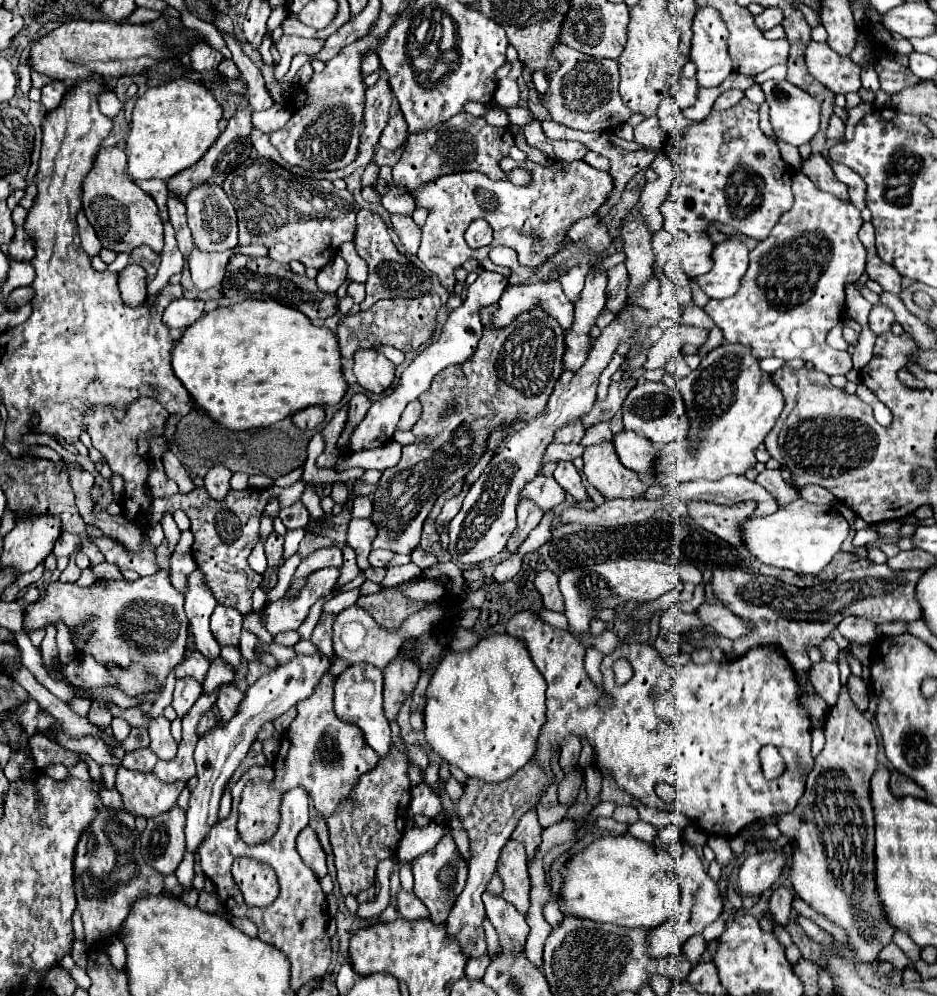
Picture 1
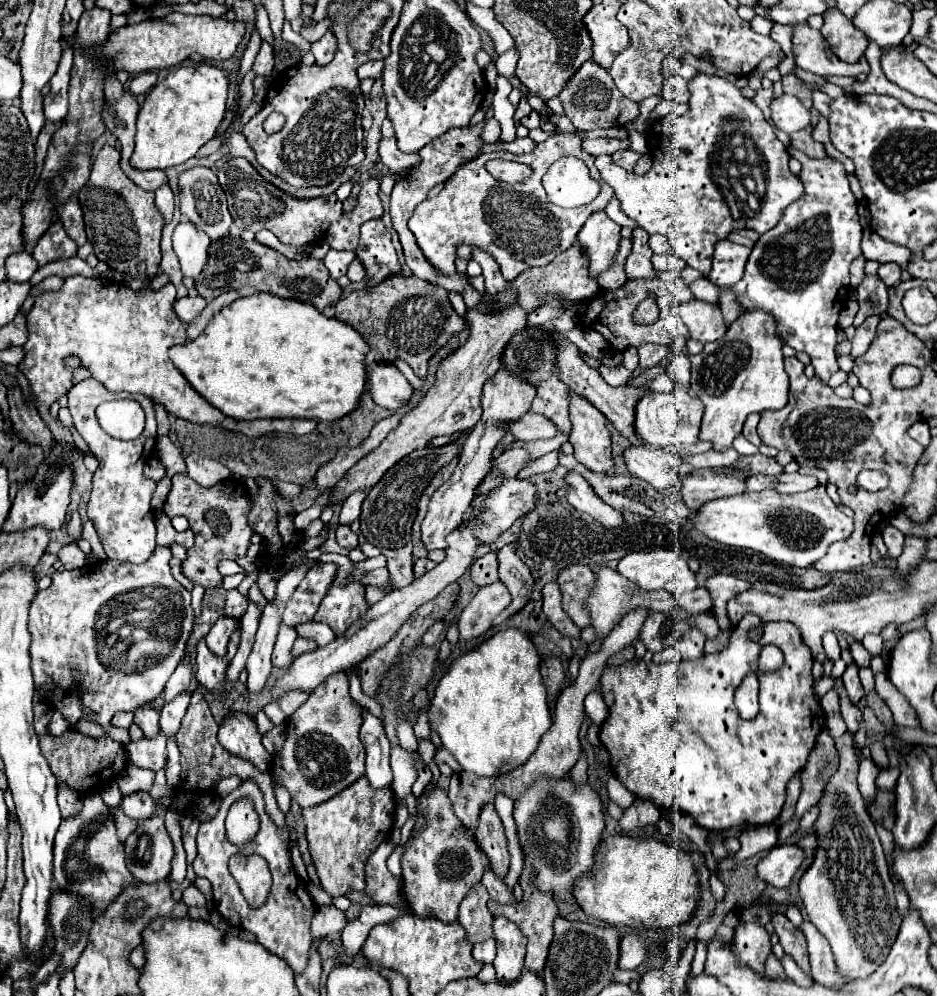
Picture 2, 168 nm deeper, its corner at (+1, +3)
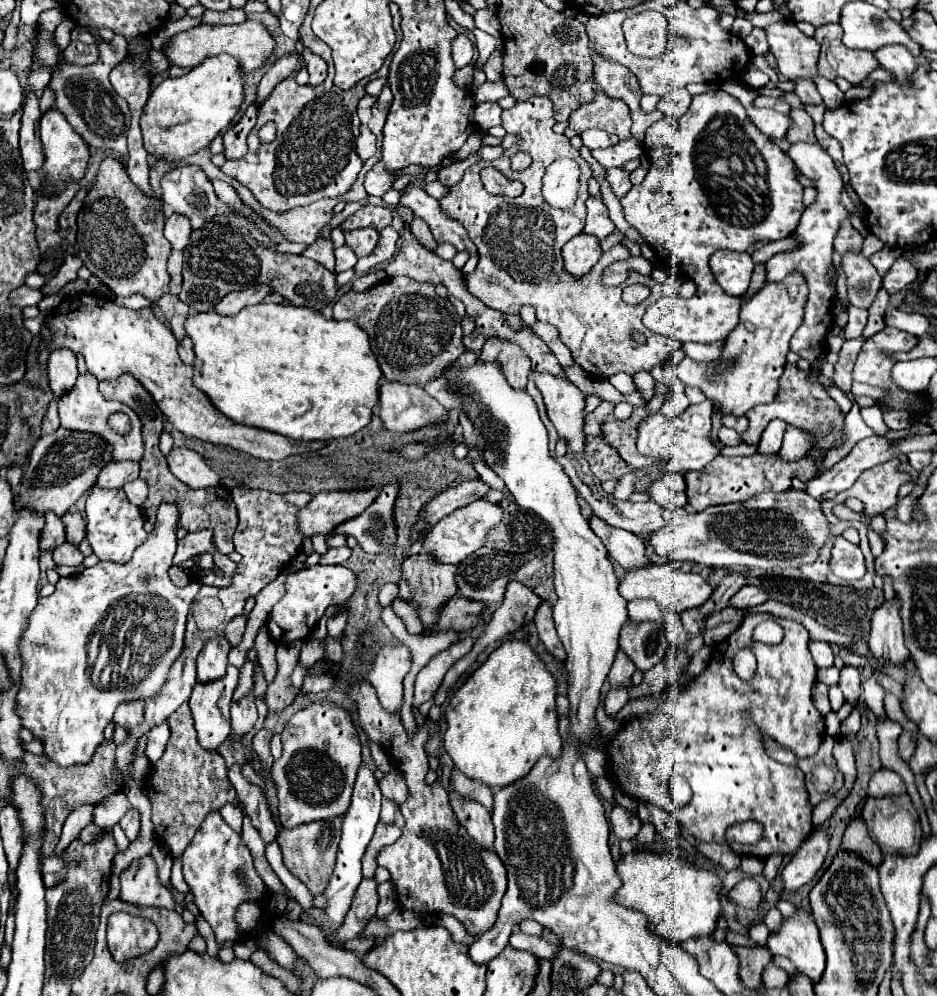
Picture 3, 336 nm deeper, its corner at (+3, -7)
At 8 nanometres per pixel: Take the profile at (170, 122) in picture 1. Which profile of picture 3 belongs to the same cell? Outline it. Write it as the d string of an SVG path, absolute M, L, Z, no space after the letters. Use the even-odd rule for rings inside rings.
M228 54L206 58L200 66L180 78L166 78L150 94L140 118L146 152L156 160L180 164L184 158L208 148L214 136L236 116L244 98L242 86L244 80L238 62Z

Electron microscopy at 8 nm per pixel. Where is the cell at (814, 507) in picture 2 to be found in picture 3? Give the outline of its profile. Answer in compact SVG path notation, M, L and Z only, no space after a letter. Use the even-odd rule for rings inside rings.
M784 490L784 492L770 492L770 494L756 494L754 498L748 498L744 502L730 502L730 504L718 504L710 506L696 514L676 516L668 526L654 532L650 536L650 544L654 546L656 554L674 558L680 562L698 562L708 568L764 568L764 570L776 570L776 568L800 568L804 564L812 564L820 552L820 548L826 544L828 538L834 538L832 546L832 558L830 566L842 580L860 580L866 572L864 556L860 548L852 542L848 542L842 534L832 536L830 524L826 522L824 512L820 510L820 502L808 496L802 490Z

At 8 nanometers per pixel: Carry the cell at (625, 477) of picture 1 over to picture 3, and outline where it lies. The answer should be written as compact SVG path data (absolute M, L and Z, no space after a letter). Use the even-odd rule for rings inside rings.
M532 372L532 380L544 396L548 418L558 430L558 436L568 442L570 452L584 454L586 432L584 432L584 394L568 380Z

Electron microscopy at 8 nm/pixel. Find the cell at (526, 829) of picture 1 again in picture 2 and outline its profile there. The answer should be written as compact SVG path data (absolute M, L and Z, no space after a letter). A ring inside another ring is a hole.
M524 870L526 880L524 880L524 900L520 904L514 905L497 905L494 901L488 901L488 908L492 915L505 916L508 920L514 922L524 936L528 938L528 952L526 952L526 968L532 974L542 976L544 964L546 964L546 956L548 956L548 946L552 942L552 922L558 916L558 908L556 908L556 900L550 898L548 894L540 894L536 892L536 888L532 888L532 884L528 882L528 870Z

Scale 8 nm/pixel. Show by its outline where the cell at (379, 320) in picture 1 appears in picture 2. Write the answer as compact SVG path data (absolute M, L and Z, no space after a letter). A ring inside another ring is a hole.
M390 276L374 288L350 292L336 302L336 318L356 328L370 344L366 366L404 360L418 378L426 376L430 358L466 328L466 320L450 304L448 292L416 276Z

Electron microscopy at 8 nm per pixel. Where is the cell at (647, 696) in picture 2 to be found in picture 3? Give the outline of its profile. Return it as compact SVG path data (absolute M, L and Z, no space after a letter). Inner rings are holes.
M750 614L744 618L740 628L730 634L726 640L712 648L712 658L708 668L690 680L690 684L676 694L660 692L660 706L648 714L628 720L608 742L608 764L606 764L606 778L612 780L624 794L634 796L642 802L656 802L656 794L670 794L668 782L672 774L682 774L690 788L692 800L680 808L670 806L670 812L676 816L690 834L694 834L702 842L718 842L728 844L734 852L746 856L768 858L770 854L782 852L784 856L792 854L802 840L810 834L810 814L812 808L808 806L808 796L804 788L804 772L798 766L784 766L768 756L764 748L764 736L776 740L784 748L790 748L796 758L806 758L818 752L822 738L824 738L824 716L816 710L812 702L812 686L816 682L816 664L808 650L808 630L792 620L770 616L770 614ZM774 620L784 628L784 640L776 646L756 642L752 638L754 628L764 622ZM750 648L758 660L758 670L752 682L742 682L734 672L732 658L738 650ZM758 820L764 824L764 834L758 844L738 844L726 840L726 828L736 822Z

